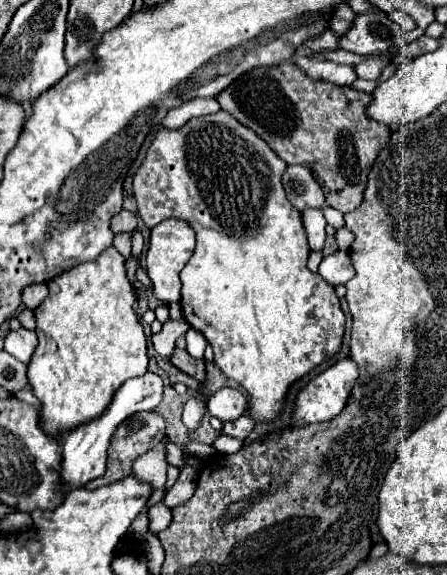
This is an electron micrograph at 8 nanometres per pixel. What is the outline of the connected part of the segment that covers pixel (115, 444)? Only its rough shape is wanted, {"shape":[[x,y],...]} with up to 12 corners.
{"shape":[[145,411],[119,425],[107,473],[91,489],[131,473],[133,461],[161,443],[165,419]]}

